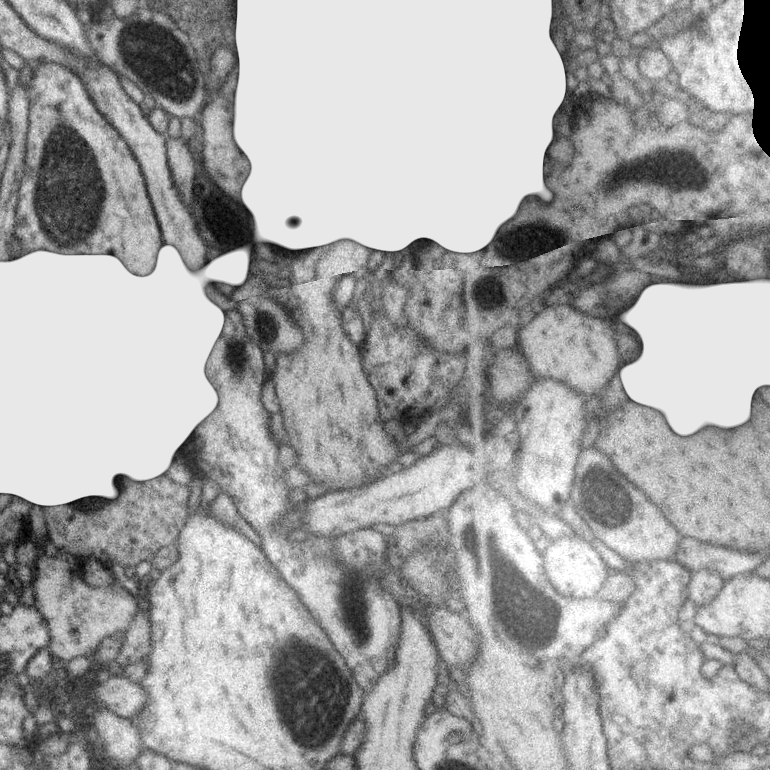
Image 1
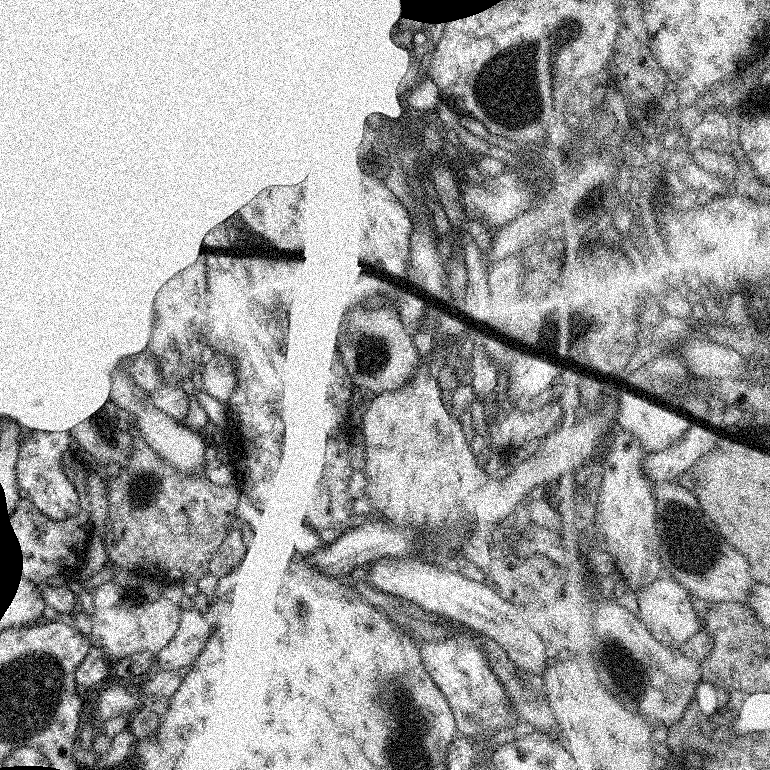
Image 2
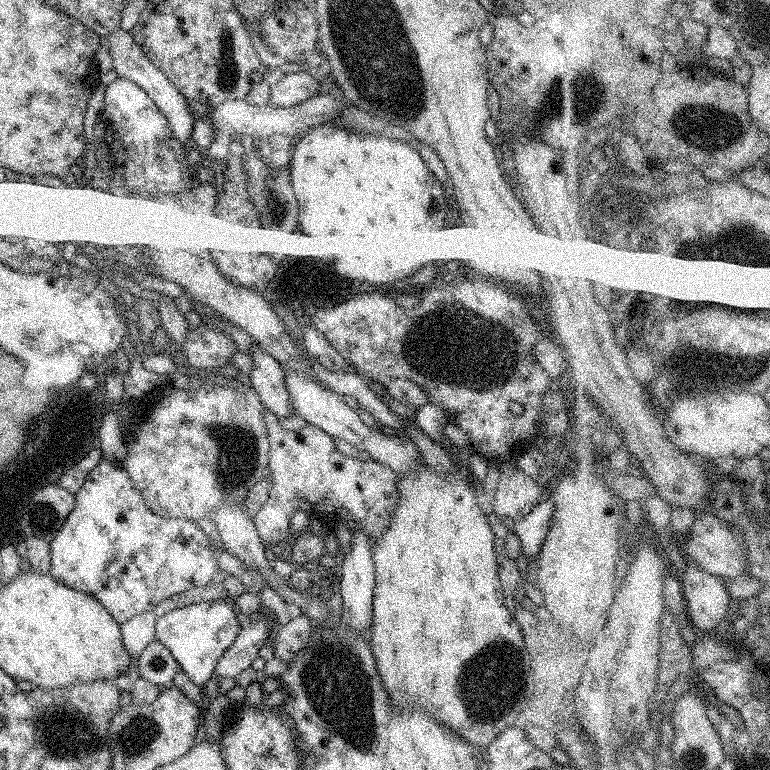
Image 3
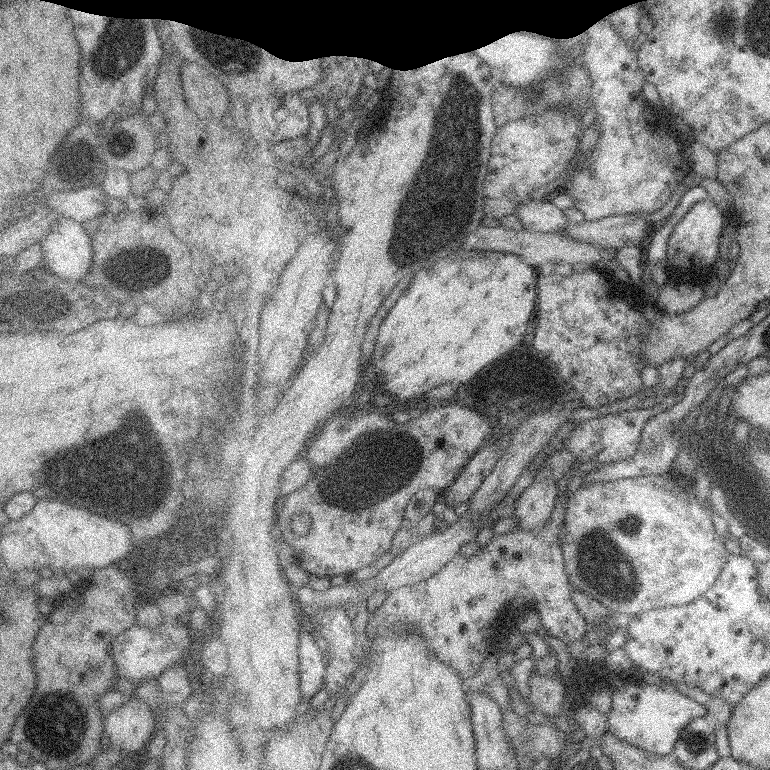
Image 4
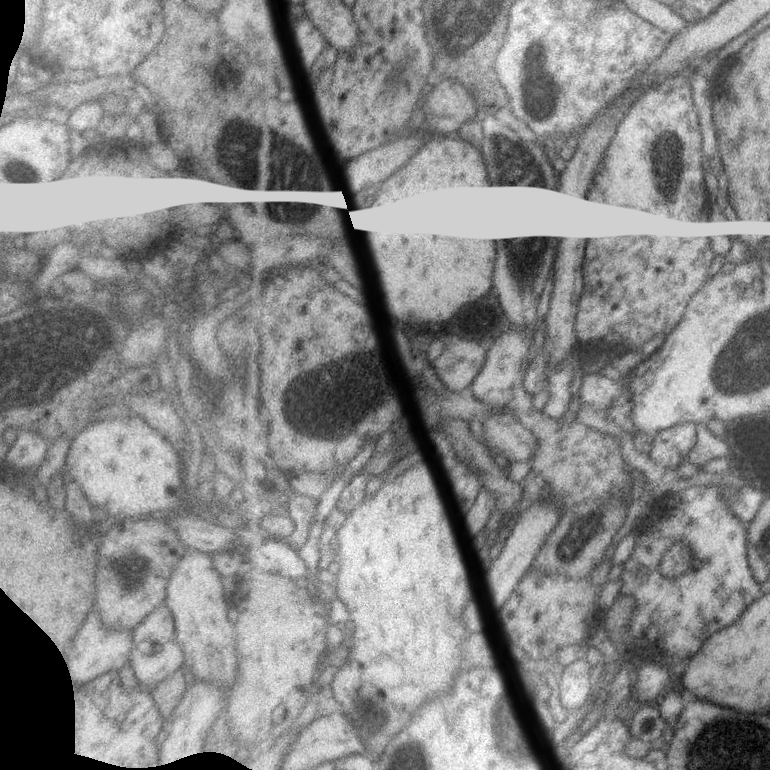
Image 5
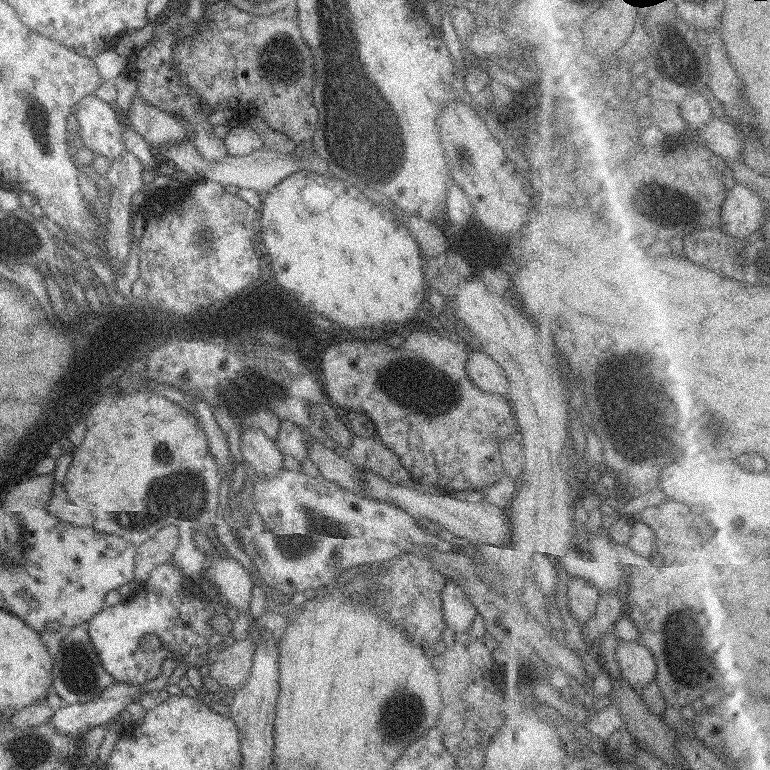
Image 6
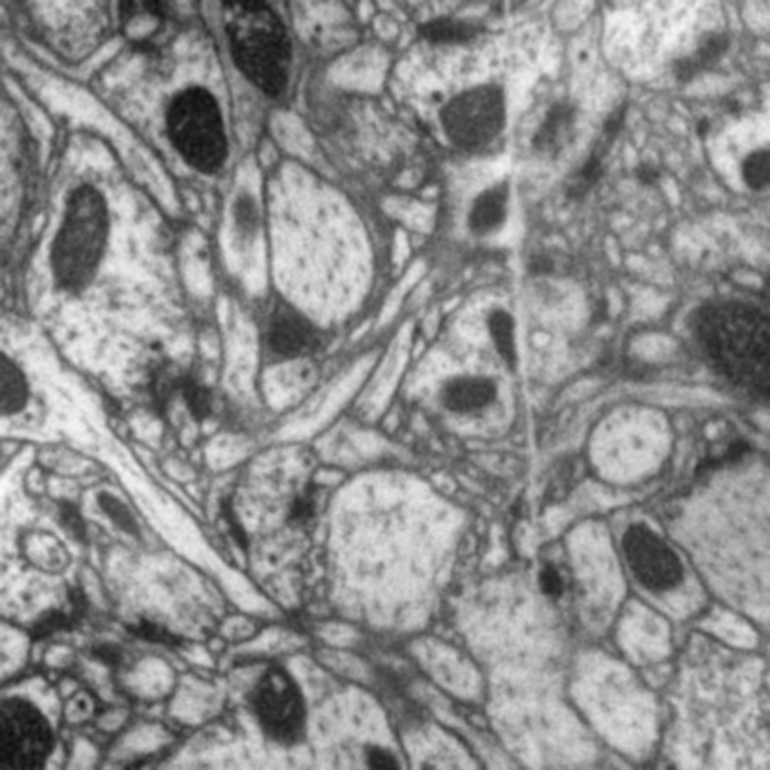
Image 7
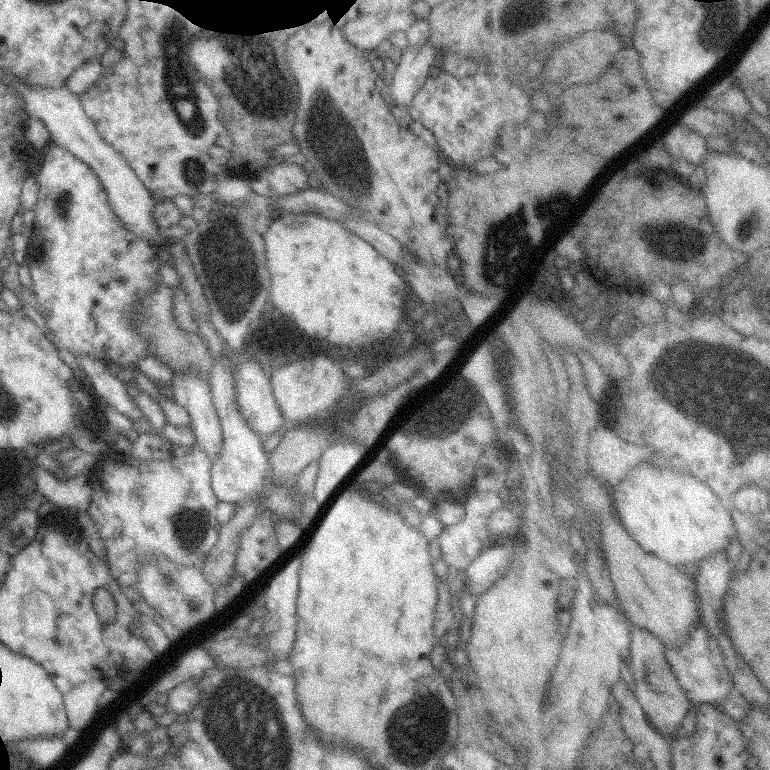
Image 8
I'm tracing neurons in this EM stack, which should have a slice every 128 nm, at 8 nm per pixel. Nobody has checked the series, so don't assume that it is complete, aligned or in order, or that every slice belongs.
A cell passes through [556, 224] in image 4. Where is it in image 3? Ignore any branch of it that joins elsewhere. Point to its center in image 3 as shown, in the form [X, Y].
[290, 90]

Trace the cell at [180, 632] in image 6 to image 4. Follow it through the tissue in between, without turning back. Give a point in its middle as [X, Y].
[652, 716]

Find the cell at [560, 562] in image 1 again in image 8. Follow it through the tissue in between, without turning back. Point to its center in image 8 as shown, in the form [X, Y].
[658, 696]

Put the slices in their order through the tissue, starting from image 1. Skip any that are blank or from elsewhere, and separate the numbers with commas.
1, 2, 7, 5, 8, 3, 4, 6

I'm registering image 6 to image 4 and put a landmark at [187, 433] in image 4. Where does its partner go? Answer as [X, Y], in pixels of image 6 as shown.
[599, 352]

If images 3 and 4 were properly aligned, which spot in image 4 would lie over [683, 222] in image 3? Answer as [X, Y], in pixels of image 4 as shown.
[142, 368]

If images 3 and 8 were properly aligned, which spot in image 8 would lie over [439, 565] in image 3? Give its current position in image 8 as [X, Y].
[365, 620]

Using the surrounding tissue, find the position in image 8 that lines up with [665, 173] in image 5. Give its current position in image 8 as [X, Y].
[67, 227]

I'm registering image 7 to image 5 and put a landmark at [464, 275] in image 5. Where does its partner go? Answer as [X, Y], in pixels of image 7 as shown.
[301, 292]

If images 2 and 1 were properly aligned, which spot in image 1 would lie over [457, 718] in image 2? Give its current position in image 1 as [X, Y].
[367, 695]

